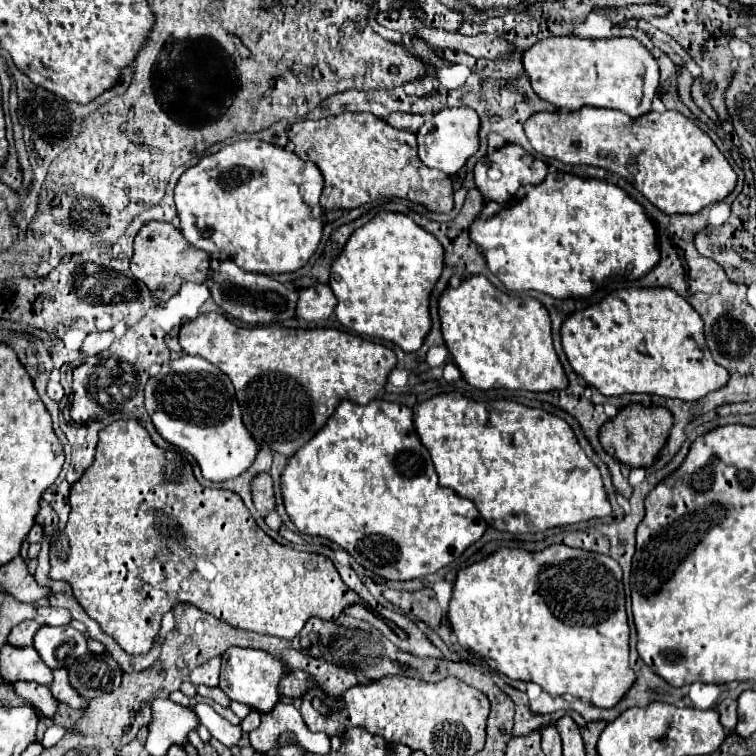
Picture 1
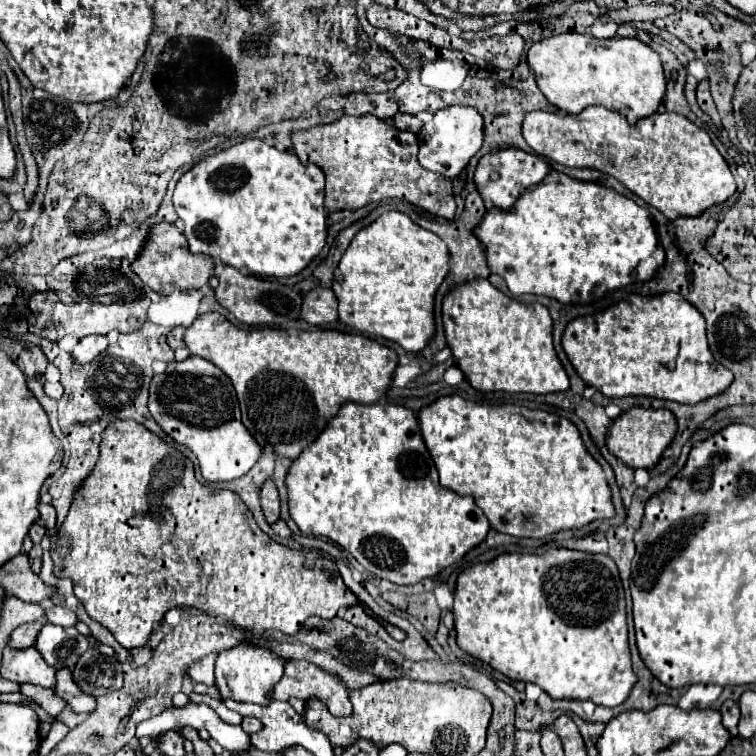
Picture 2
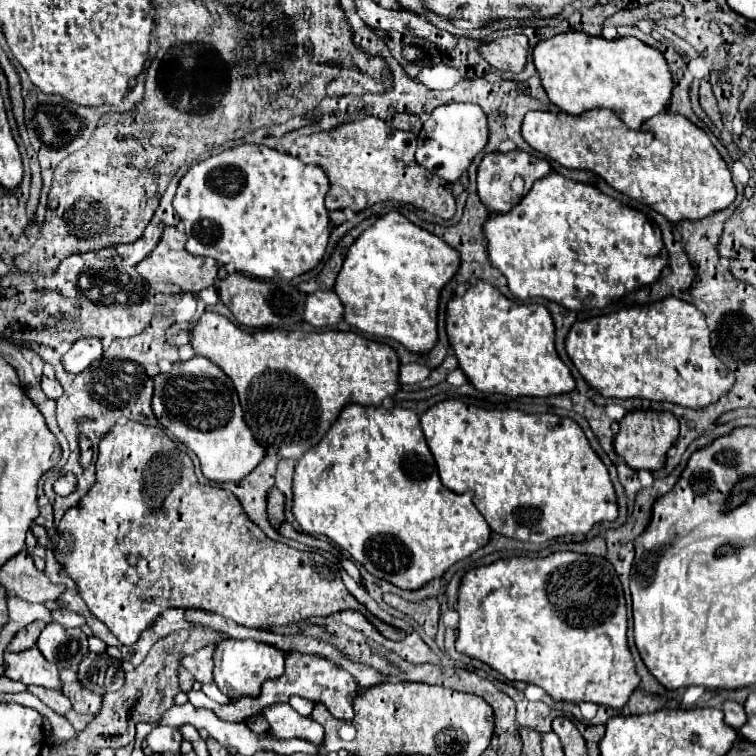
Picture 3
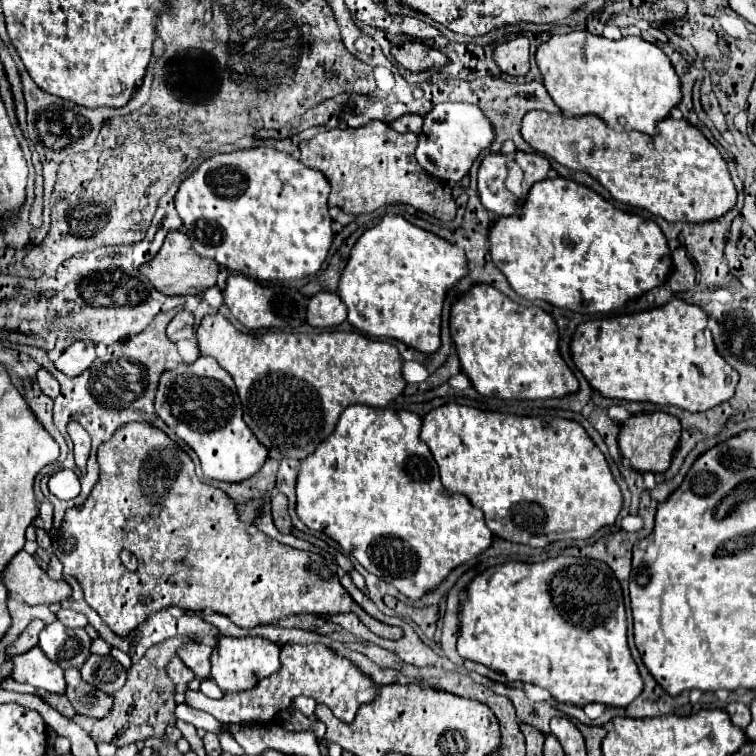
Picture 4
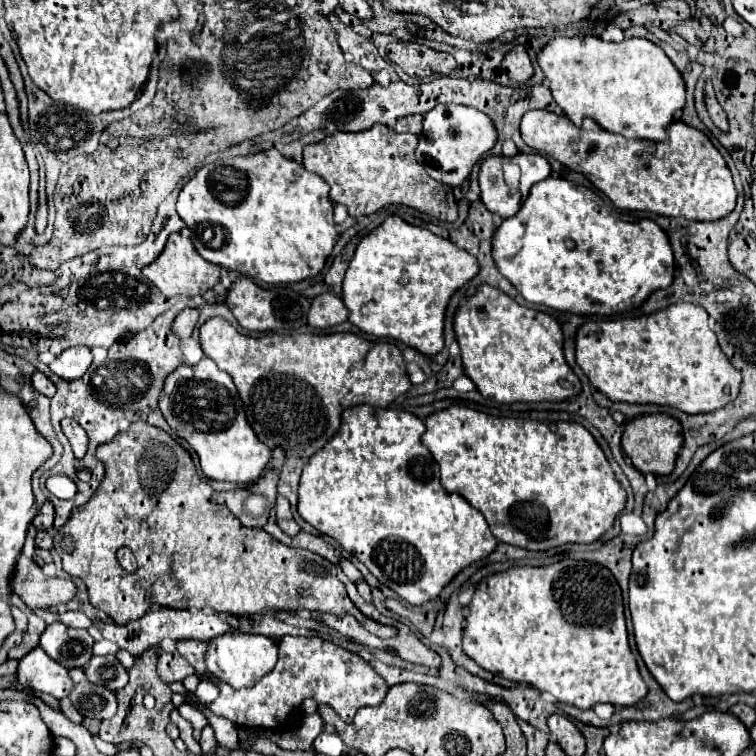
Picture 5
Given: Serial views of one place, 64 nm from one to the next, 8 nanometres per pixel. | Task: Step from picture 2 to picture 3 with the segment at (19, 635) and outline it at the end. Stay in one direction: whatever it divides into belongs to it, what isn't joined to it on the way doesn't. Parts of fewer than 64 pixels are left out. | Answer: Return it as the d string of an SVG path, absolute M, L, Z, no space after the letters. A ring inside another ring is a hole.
M44 622L28 624L24 630L20 630L20 634L16 634L16 638L12 638L12 642L8 644L8 650L10 652L22 652L22 650L36 646L36 640L38 640L44 626L46 626Z

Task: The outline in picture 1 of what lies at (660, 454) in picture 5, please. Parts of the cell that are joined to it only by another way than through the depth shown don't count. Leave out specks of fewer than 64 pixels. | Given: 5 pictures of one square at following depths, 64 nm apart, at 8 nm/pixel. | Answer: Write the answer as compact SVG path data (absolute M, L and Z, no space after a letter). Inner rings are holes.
M630 404L626 408L622 408L616 418L608 420L608 426L604 426L604 430L600 430L600 440L604 444L604 448L622 464L636 468L636 466L650 466L658 452L664 448L670 430L672 430L672 414L668 408L660 408L660 406L652 406L652 408L644 408L642 404Z

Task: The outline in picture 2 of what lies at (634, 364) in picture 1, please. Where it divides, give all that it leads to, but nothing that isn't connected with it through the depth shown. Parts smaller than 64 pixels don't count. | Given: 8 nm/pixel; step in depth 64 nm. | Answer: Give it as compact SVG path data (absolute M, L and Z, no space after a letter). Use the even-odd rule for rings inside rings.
M674 292L652 298L632 294L630 298L598 314L576 318L566 326L562 346L580 378L588 386L598 388L608 398L650 396L680 404L698 404L710 396L722 394L734 380L732 372L720 366L720 362L714 360L708 348L704 316L690 302L686 302L684 298L680 298L680 294Z

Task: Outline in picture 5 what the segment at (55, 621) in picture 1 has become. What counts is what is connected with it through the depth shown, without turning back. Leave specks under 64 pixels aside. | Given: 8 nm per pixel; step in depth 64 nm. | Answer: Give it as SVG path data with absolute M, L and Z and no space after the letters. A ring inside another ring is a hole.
M70 610L60 614L60 622L64 622L68 628L86 628L88 630L92 626L92 620L86 614L70 612Z

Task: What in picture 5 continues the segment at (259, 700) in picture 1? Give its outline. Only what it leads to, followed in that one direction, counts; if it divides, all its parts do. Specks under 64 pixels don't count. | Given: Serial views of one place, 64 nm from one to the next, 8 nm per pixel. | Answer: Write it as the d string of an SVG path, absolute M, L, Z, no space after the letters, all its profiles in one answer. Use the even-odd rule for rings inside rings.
M226 632L212 640L208 640L208 650L204 654L206 668L216 674L222 682L228 682L234 688L254 686L262 676L266 676L276 666L276 642L262 634L242 634L242 632Z

